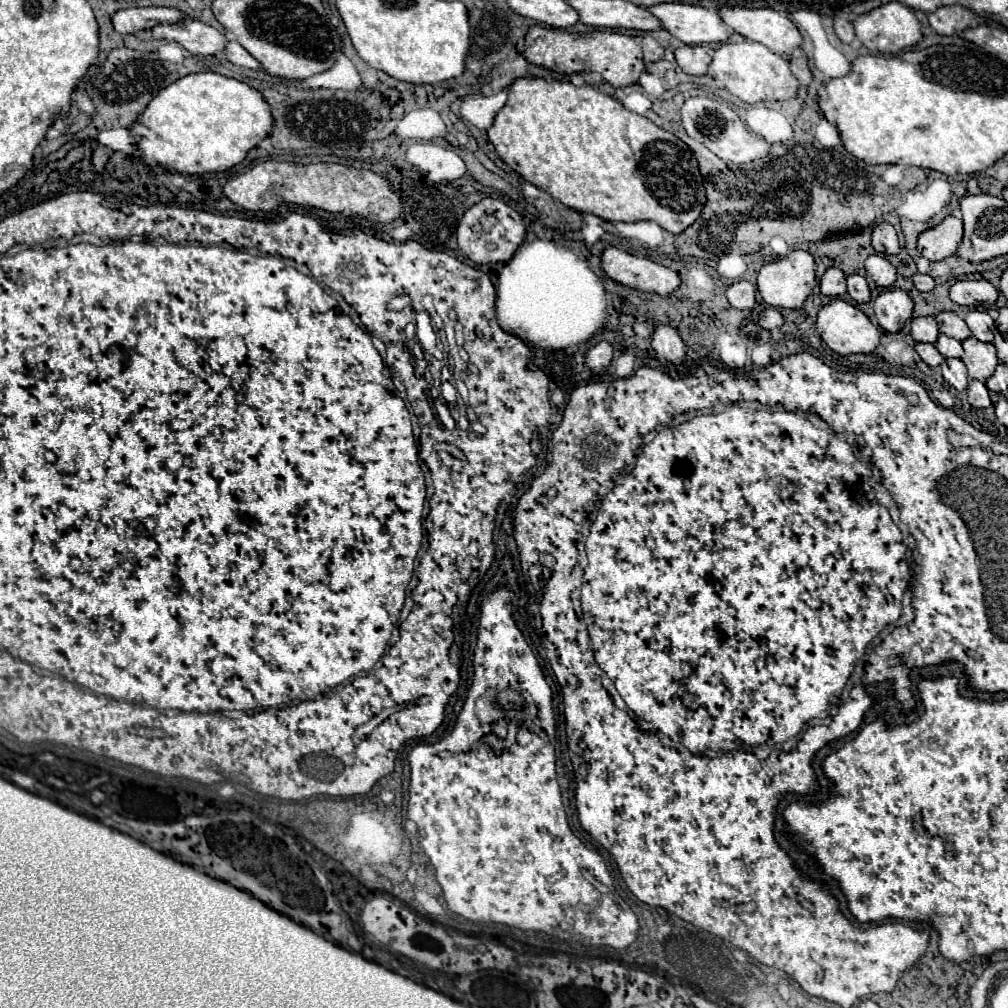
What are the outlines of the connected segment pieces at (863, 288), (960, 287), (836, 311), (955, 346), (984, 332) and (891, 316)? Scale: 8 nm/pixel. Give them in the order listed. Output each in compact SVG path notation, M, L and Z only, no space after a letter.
M850 275L848 277L848 293L856 303L868 303L870 301L870 287L862 275Z
M984 279L956 281L950 287L950 299L962 307L992 307L998 301L998 289Z
M834 299L820 309L816 329L822 341L838 355L872 353L880 341L872 321L858 307L842 299Z
M940 335L938 337L938 341L936 341L936 349L940 351L940 355L942 357L962 357L964 355L964 349L962 349L962 343L960 341L956 341L956 339L952 339L952 337L948 337L948 335Z
M982 309L968 311L966 313L966 325L970 327L972 335L978 341L992 343L992 339L994 339L994 319L986 311L982 311Z
M882 289L874 301L874 315L878 325L888 333L898 333L904 329L906 321L912 317L912 299L902 289Z

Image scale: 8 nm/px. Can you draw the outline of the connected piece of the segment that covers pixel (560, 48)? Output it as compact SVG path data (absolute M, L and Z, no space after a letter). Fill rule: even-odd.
M534 25L528 29L524 39L524 57L528 63L546 67L558 73L582 73L596 71L602 75L606 83L612 87L628 87L634 85L644 71L642 47L636 37L616 33L616 31L592 31L586 35L568 33L564 29L550 29ZM582 67L582 69L580 69Z

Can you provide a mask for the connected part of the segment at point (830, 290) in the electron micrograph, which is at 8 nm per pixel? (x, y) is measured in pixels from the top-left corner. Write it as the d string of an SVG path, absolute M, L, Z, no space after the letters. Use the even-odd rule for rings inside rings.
M830 267L820 279L820 291L826 297L840 297L840 295L844 295L846 293L846 275L840 269Z

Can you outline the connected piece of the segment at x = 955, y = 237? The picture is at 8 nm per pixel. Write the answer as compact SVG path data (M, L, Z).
M946 217L940 225L924 231L918 237L918 251L928 261L942 261L956 253L962 243L962 219Z

